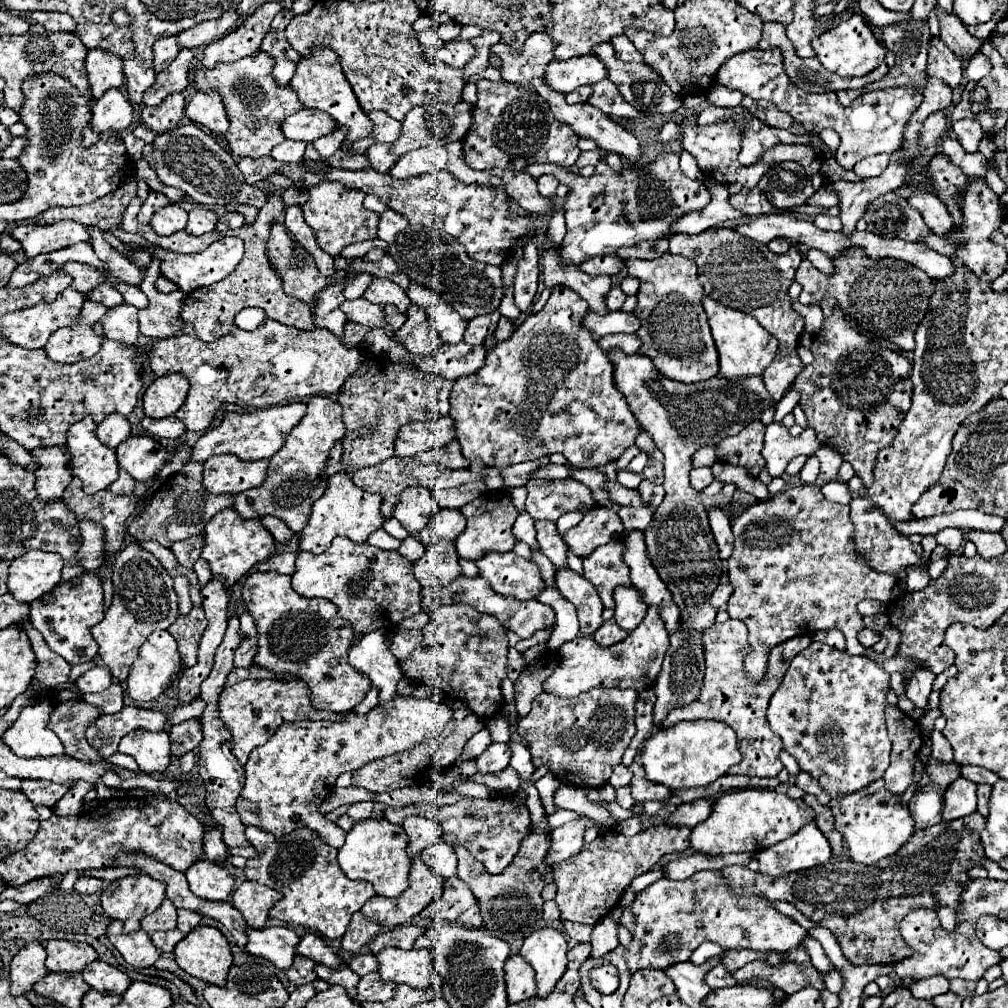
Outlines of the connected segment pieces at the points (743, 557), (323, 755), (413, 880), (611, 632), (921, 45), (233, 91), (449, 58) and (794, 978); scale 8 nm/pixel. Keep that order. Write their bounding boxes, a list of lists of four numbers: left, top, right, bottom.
[[727,484,897,682],[237,696,453,838],[361,860,443,930],[593,618,629,646],[837,18,929,106],[195,52,303,158],[431,40,475,68],[733,960,825,994]]

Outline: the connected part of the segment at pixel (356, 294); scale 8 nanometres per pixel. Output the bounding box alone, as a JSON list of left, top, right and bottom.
[343,274,375,300]

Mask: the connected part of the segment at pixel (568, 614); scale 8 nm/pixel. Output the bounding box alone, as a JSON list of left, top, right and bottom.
[537,588,579,652]

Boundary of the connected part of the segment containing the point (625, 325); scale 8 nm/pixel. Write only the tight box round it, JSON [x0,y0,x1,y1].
[583,312,639,338]

